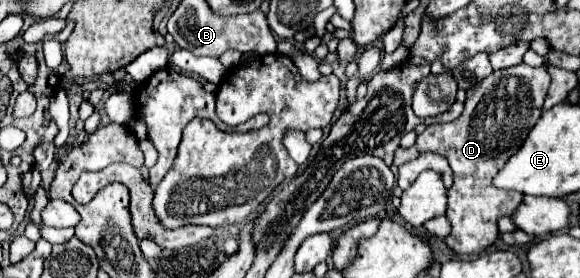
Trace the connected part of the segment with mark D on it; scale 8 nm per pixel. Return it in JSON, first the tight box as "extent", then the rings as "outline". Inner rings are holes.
{"extent":[395,64,551,256],"outline":[[[517,64],[513,68],[495,70],[467,92],[465,110],[457,120],[427,126],[425,132],[417,136],[413,148],[399,148],[395,152],[395,166],[417,158],[421,152],[435,152],[447,158],[455,180],[447,192],[449,202],[445,214],[453,230],[445,240],[453,252],[467,256],[485,252],[497,240],[497,218],[511,216],[517,202],[523,200],[519,192],[495,188],[493,176],[505,166],[509,156],[523,144],[529,130],[537,124],[549,84],[551,76],[545,64],[537,68]]]}

